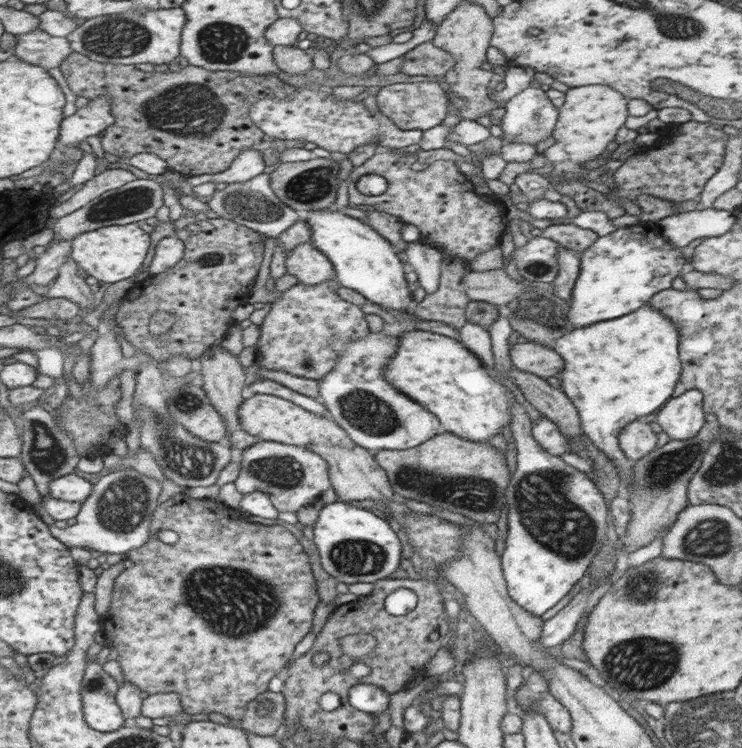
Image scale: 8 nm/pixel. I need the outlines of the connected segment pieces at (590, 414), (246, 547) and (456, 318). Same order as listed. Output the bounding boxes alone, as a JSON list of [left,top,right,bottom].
[[553,304,681,490],[102,491,317,719],[412,255,470,330]]

